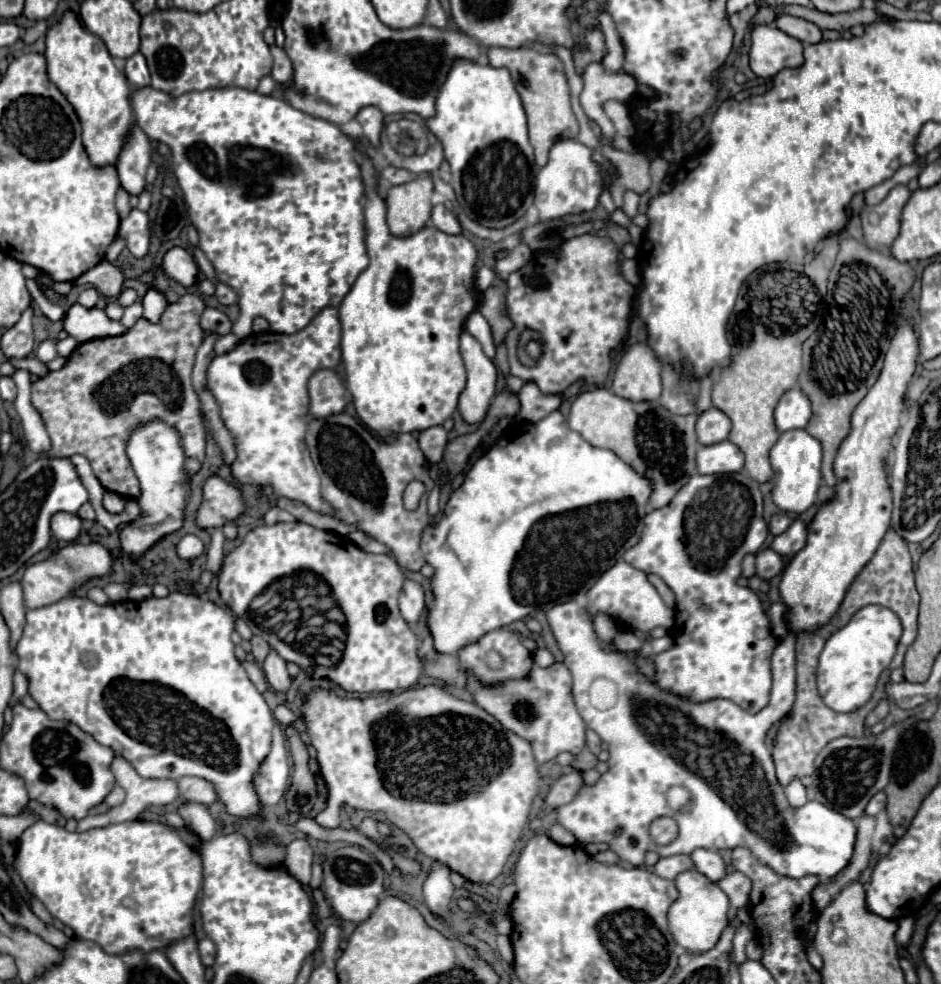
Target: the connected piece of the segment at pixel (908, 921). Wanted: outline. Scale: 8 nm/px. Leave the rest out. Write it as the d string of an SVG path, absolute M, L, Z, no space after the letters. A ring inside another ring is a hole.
M902 918L898 920L898 930L896 930L896 942L900 946L906 946L910 942L912 936L912 928L914 928L914 920L912 918Z

